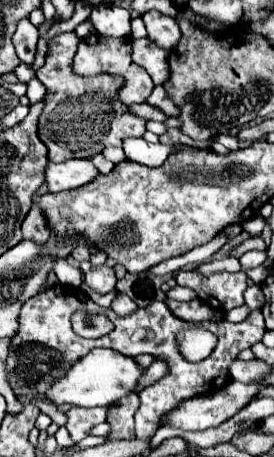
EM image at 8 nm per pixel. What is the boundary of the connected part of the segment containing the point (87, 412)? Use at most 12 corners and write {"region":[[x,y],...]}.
{"region":[[73,407],[67,413],[71,439],[81,441],[105,421],[107,407]]}

